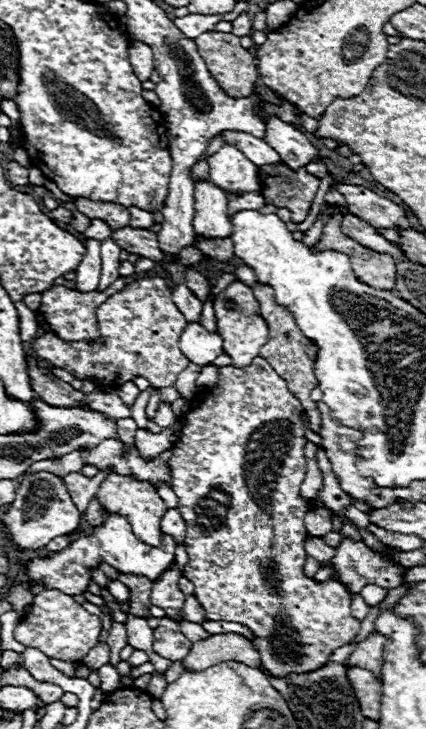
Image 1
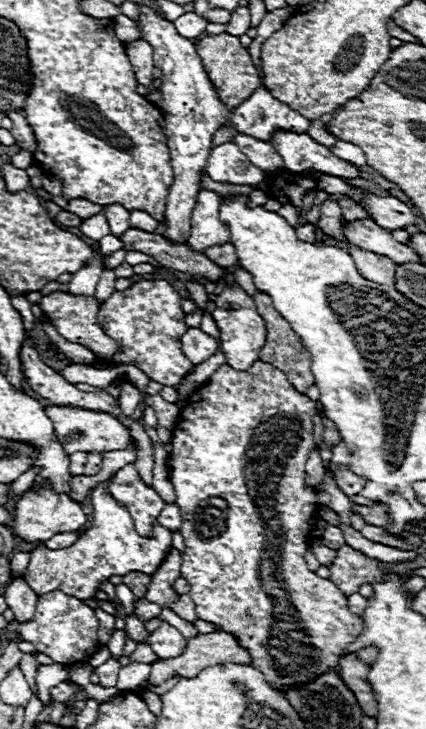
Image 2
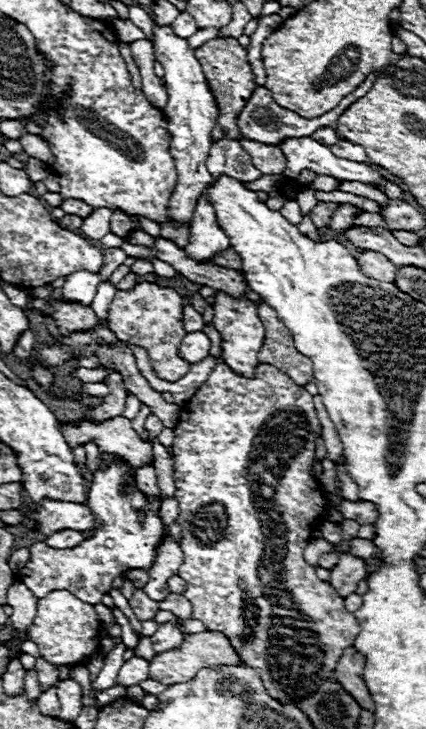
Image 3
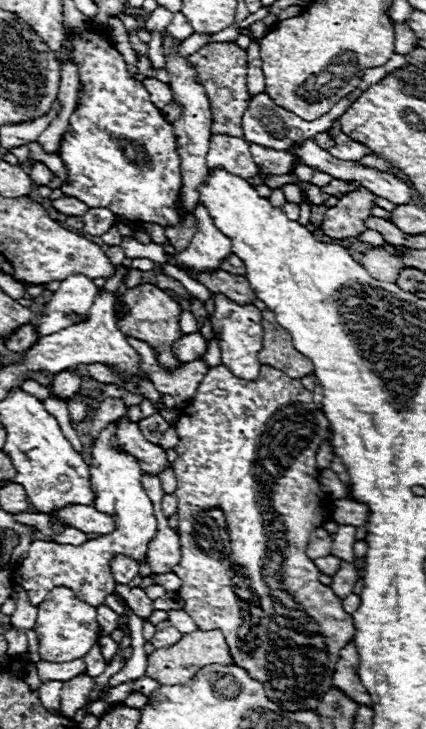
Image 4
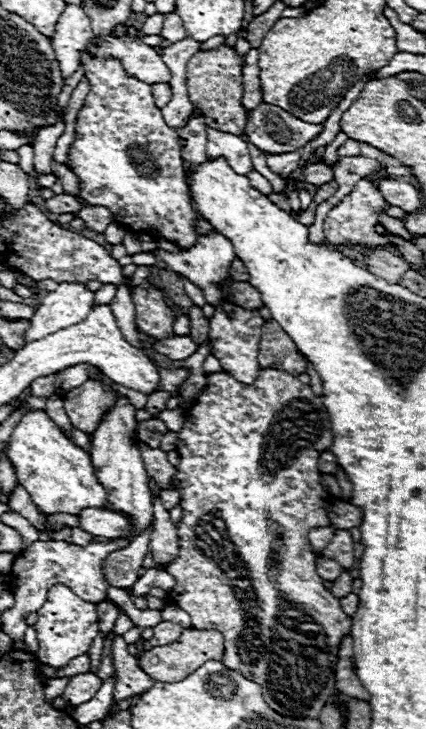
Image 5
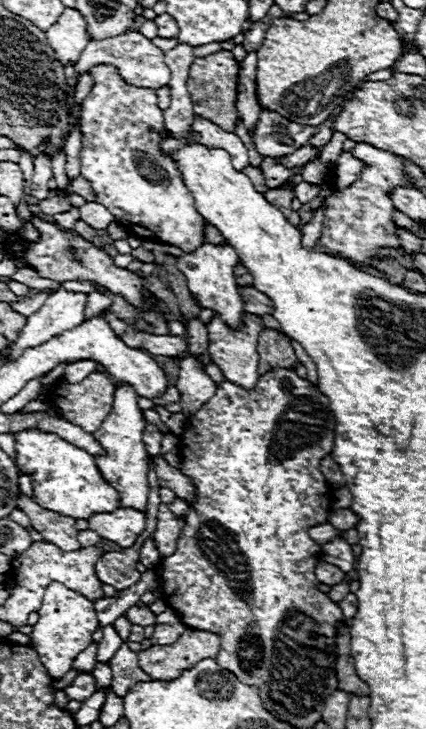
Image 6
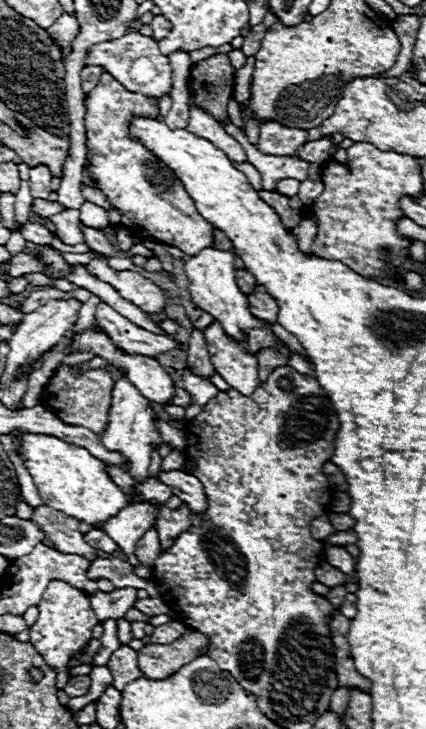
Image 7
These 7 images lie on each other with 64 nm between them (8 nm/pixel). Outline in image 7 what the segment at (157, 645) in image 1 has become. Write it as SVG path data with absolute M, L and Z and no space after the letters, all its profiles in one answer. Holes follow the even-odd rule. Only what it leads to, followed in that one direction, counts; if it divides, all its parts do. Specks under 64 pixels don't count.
M170 622L170 624L162 624L156 626L152 632L152 644L172 644L178 636L182 636L186 632L186 626L180 622Z

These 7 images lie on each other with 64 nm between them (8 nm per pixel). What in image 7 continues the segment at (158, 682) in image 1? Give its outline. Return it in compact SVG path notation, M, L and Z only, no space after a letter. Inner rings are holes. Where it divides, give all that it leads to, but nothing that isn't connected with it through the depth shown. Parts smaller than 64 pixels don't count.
M186 630L172 644L148 644L138 650L138 668L146 678L170 678L182 666L190 664L200 656L200 650L208 644L208 636L198 630Z

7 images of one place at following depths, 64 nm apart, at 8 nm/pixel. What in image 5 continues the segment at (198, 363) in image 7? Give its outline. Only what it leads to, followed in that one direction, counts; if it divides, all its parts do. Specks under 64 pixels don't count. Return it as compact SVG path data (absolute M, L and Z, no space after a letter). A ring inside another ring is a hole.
M192 306L186 314L188 314L190 324L192 324L190 336L194 336L194 340L198 340L198 344L202 344L208 338L208 318L204 316L200 306Z

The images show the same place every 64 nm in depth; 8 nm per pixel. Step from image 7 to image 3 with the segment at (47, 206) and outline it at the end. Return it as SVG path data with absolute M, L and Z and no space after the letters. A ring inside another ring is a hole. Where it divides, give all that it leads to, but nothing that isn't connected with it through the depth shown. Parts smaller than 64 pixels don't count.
M64 200L62 206L60 206L66 214L74 214L74 216L80 216L80 218L86 218L94 212L94 208L82 200Z

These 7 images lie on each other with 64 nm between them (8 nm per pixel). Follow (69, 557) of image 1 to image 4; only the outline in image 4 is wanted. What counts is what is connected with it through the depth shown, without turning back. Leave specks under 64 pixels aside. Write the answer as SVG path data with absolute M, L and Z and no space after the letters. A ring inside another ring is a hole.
M114 424L106 426L94 448L92 448L92 460L90 460L90 482L92 490L96 492L94 508L98 512L104 512L114 518L116 528L110 534L100 534L94 540L88 540L80 546L68 546L68 544L54 544L36 540L30 544L28 556L14 568L12 572L12 584L20 584L34 606L38 606L48 590L56 586L70 588L80 600L98 606L104 602L108 594L114 592L114 574L110 570L110 560L118 554L130 556L136 562L144 564L148 560L148 544L156 536L158 522L154 516L152 502L148 500L140 478L142 470L138 468L138 462L132 456L126 456L120 450L110 448L110 438L114 434Z

